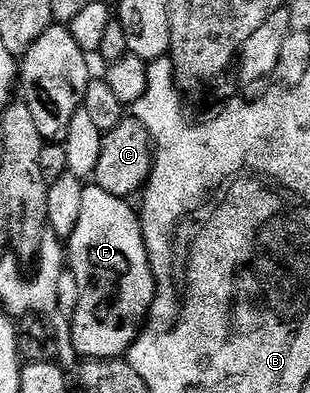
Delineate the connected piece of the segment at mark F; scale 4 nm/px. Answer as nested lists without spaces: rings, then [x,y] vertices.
[[[95,185],[86,186],[79,225],[67,240],[67,267],[79,281],[79,305],[71,316],[73,347],[86,360],[128,356],[129,346],[140,335],[157,292],[141,220],[129,205]]]

